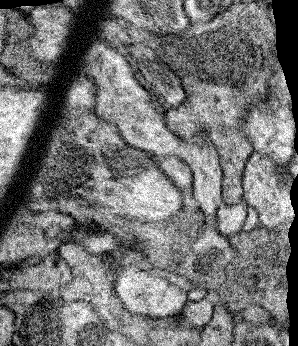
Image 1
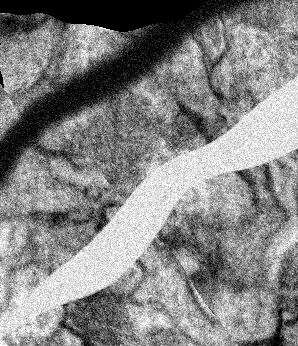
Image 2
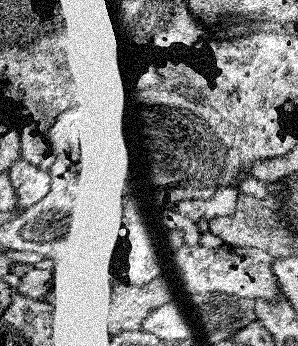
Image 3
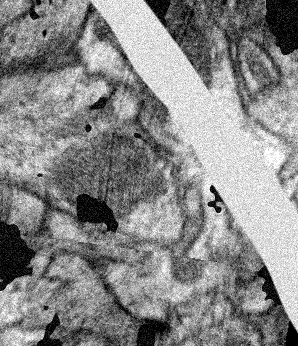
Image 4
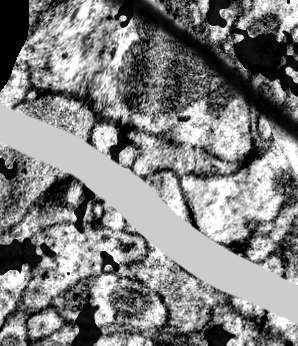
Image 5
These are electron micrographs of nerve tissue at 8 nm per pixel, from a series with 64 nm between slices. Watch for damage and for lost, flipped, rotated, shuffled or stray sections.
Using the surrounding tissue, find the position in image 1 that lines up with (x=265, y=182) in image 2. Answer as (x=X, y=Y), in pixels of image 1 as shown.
(x=191, y=190)

